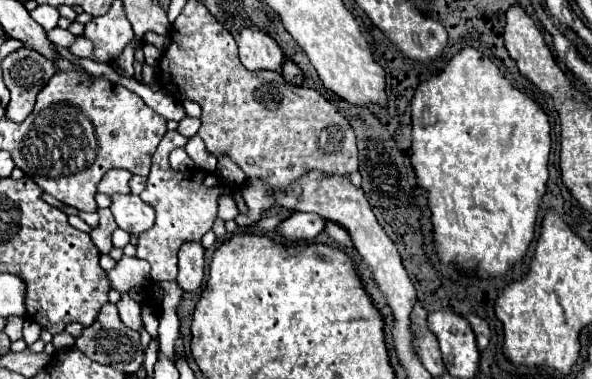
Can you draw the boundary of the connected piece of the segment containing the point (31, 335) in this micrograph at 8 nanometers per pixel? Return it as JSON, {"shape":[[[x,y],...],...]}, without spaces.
{"shape":[[[24,319],[24,341],[26,345],[32,345],[40,335],[40,325],[36,325],[32,319]]]}

